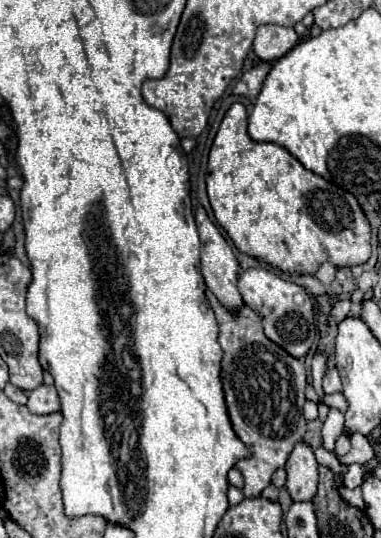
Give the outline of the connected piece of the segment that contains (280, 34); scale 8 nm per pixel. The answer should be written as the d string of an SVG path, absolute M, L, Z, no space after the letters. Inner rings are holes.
M261 25L257 27L257 35L253 41L253 51L261 61L275 61L289 53L297 45L299 37L295 29L281 25Z

